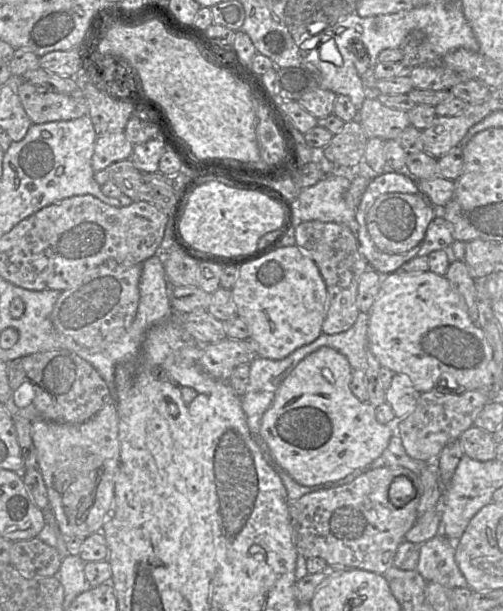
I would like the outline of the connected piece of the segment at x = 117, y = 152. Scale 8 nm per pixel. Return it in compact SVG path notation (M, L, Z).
M124 132L99 134L92 157L93 170L99 172L115 162L129 159L133 147Z

